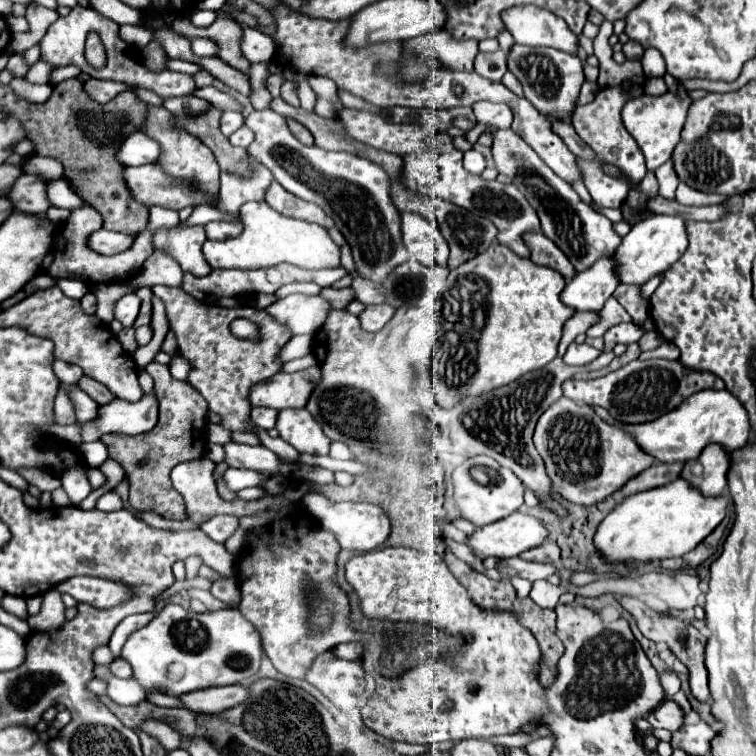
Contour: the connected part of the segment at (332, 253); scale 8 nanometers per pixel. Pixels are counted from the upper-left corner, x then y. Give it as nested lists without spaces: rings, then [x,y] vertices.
[[[249,201],[241,207],[243,233],[225,241],[205,241],[203,255],[213,269],[259,269],[279,263],[291,263],[303,269],[339,267],[339,247],[331,241],[327,229],[279,215],[265,201]]]

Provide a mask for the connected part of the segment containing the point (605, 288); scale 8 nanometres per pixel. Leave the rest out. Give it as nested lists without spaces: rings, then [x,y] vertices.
[[[615,255],[599,259],[587,271],[577,273],[561,293],[561,301],[577,311],[601,311],[607,297],[619,287]]]

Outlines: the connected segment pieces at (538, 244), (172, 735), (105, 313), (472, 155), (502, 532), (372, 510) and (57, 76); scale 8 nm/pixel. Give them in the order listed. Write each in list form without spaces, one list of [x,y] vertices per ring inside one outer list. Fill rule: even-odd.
[[[527,233],[527,235],[523,235],[523,239],[531,249],[531,261],[561,271],[565,279],[571,279],[575,275],[575,269],[569,263],[569,259],[563,255],[563,251],[559,247],[555,247],[555,243],[549,241],[545,235]]]
[[[145,721],[145,723],[141,725],[141,731],[151,733],[153,737],[157,737],[167,751],[177,749],[177,747],[183,745],[183,737],[181,737],[175,729],[171,729],[169,725],[165,725],[165,723],[161,723],[161,721]]]
[[[99,283],[93,291],[97,297],[96,315],[103,323],[110,323],[114,318],[114,305],[118,299],[133,293],[134,289],[129,283]]]
[[[471,149],[471,151],[465,153],[463,163],[465,163],[465,169],[471,171],[471,173],[483,173],[483,169],[487,167],[485,157],[479,151],[475,151],[475,149]]]
[[[515,511],[509,517],[483,525],[469,537],[471,551],[479,557],[517,557],[519,553],[539,547],[547,541],[545,525],[527,513]]]
[[[325,499],[325,529],[333,531],[343,549],[367,551],[385,543],[387,513],[369,503],[331,503]]]
[[[67,65],[67,67],[57,67],[51,73],[51,83],[57,83],[61,79],[69,79],[69,77],[77,77],[81,73],[81,69],[77,65]]]

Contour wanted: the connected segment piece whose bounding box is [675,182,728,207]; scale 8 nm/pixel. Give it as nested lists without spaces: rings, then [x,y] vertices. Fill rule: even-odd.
[[[680,182],[675,193],[675,200],[683,205],[707,206],[724,202],[728,196],[717,193],[703,193]]]

